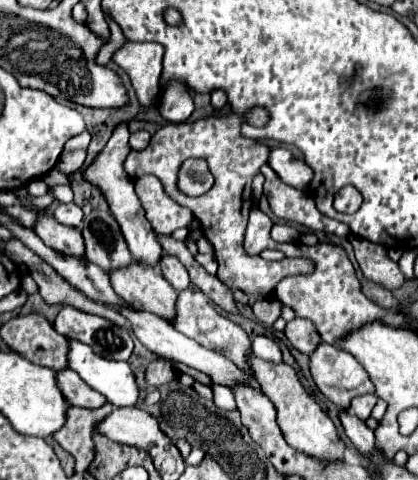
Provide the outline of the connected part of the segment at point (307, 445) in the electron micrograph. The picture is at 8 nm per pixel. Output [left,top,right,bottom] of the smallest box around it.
[249,353,345,461]

